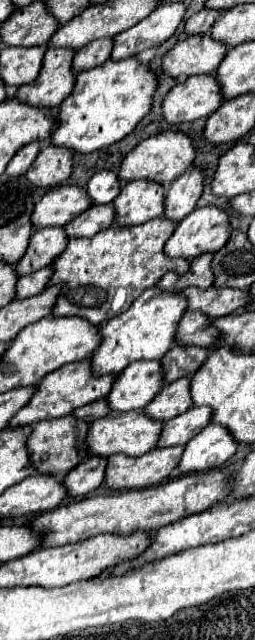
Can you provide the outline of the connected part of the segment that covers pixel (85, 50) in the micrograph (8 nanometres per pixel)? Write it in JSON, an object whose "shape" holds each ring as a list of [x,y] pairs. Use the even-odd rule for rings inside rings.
{"shape":[[[107,37],[107,39],[95,39],[87,47],[81,47],[75,55],[73,69],[81,71],[105,63],[111,57],[111,45],[113,45],[113,37]]]}

